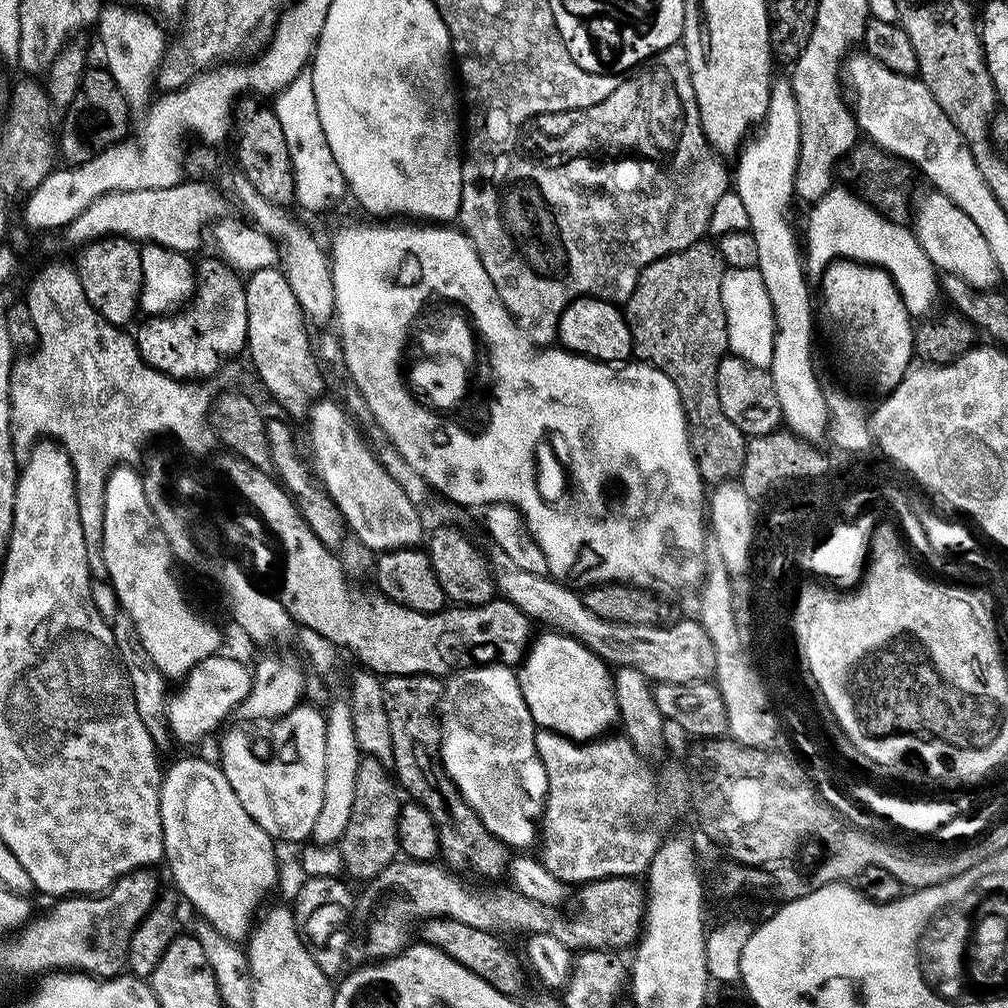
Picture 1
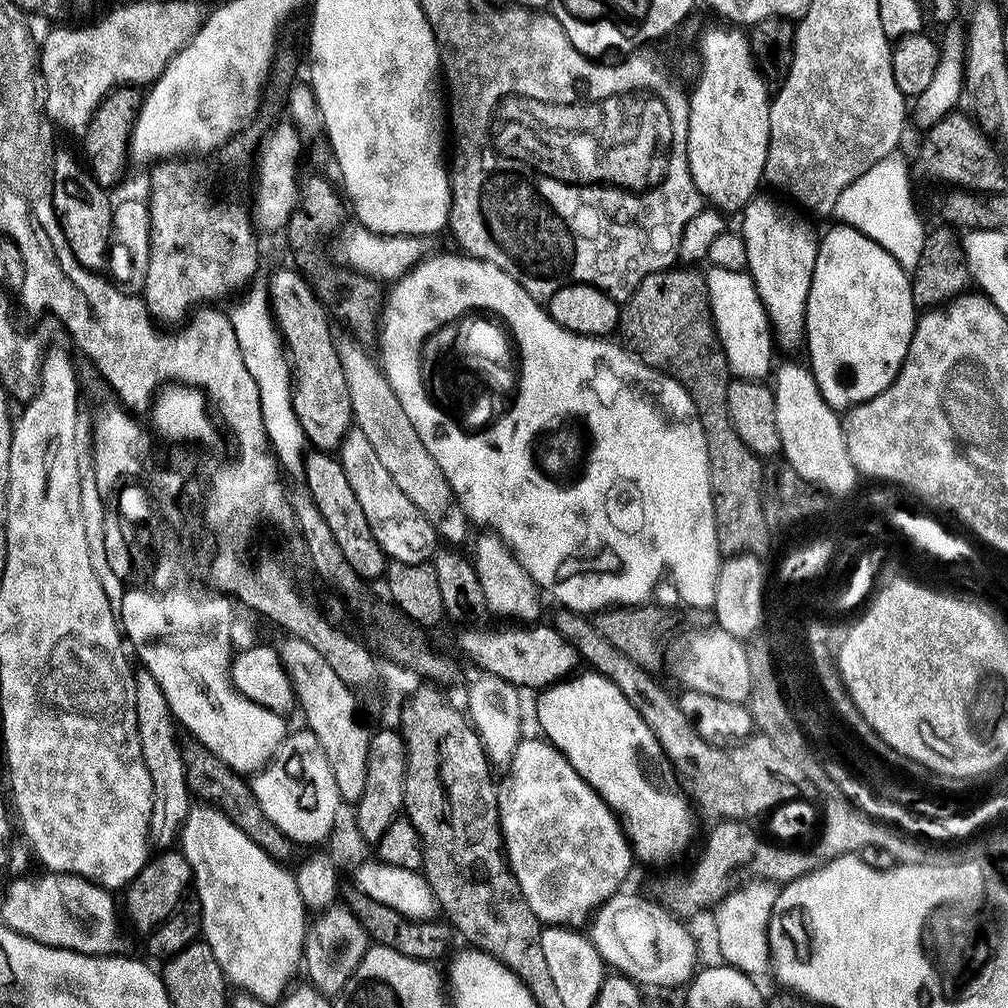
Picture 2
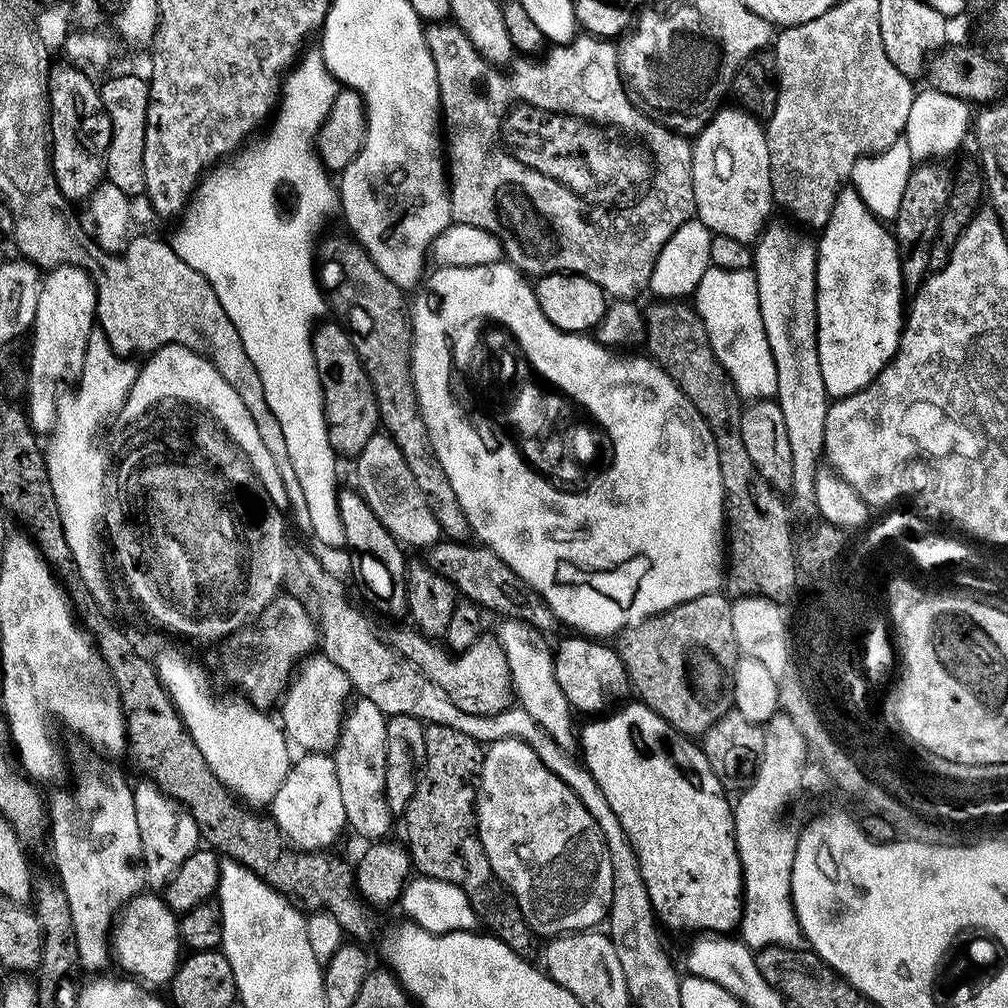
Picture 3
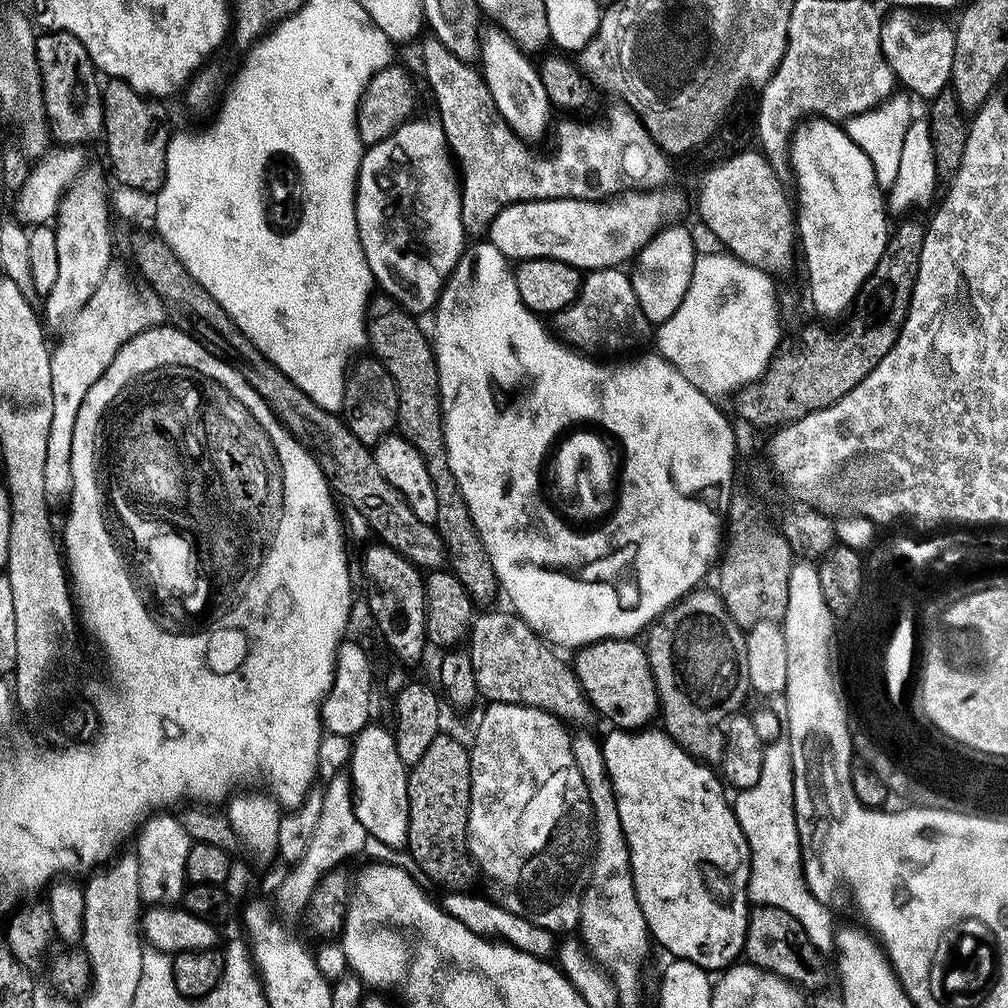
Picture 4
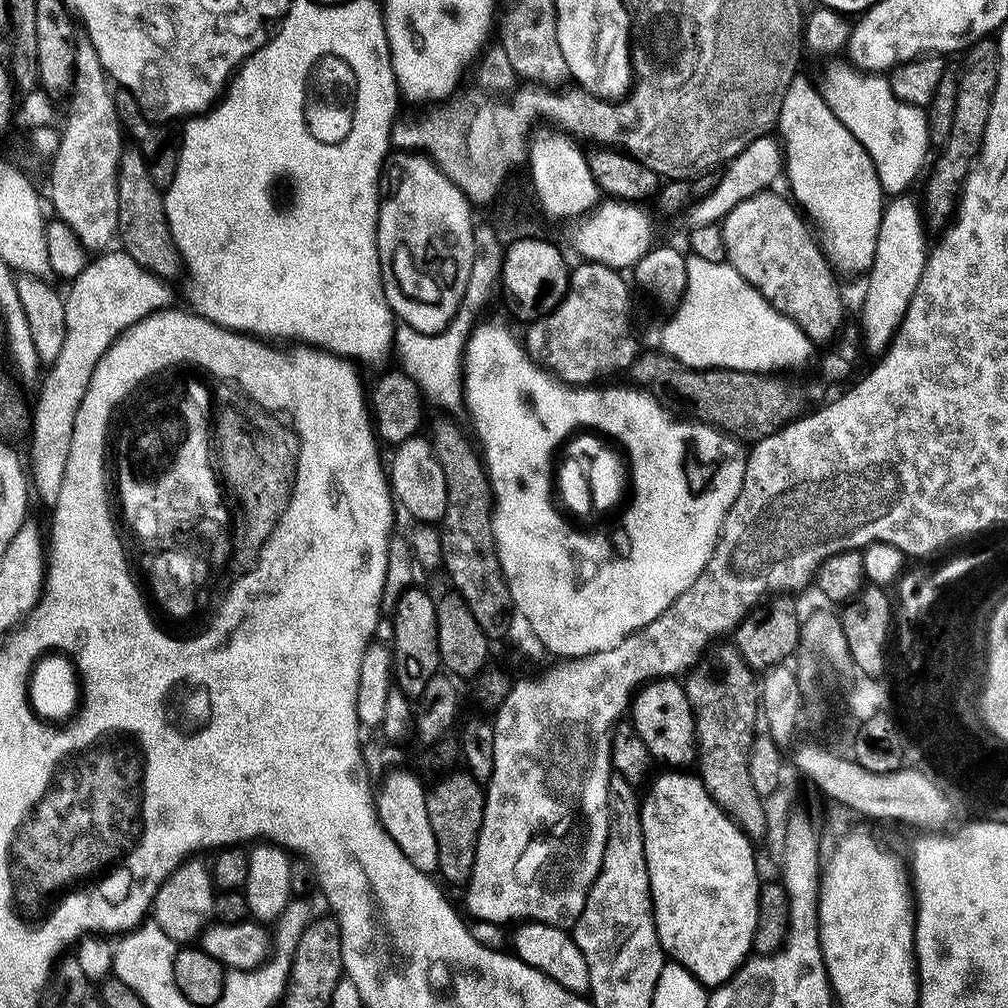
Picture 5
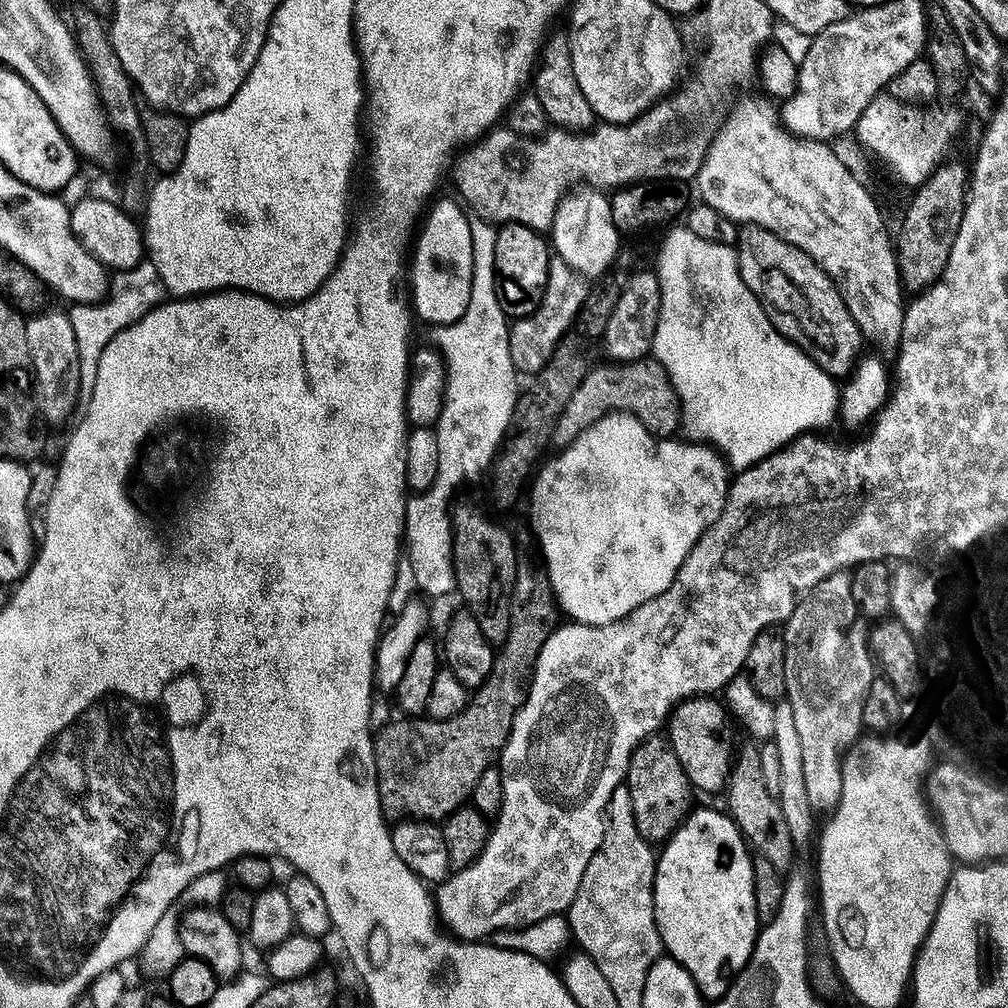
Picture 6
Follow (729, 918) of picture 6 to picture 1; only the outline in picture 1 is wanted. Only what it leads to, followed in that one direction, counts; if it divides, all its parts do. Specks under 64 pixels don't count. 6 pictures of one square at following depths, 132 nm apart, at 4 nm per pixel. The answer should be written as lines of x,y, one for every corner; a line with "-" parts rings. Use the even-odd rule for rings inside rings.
555,630
541,632
529,643
516,672
532,721
537,729
557,732
577,742
603,737
618,720
609,665
572,636

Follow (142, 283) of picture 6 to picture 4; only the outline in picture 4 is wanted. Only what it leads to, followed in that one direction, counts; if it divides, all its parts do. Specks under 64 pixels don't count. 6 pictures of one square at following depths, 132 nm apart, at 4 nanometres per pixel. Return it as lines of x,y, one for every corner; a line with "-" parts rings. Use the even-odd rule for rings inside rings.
119,266
108,269
98,290
67,321
60,345
51,349
50,386
54,390
54,418
50,422
50,442
46,445
46,498
49,505
63,505
72,489
70,478
70,445
74,439
74,418
78,418
78,406
86,398
86,390
102,378
106,366
114,362
114,354
130,338
145,332
147,328
163,325
166,320
164,303
144,286
134,288
132,280

